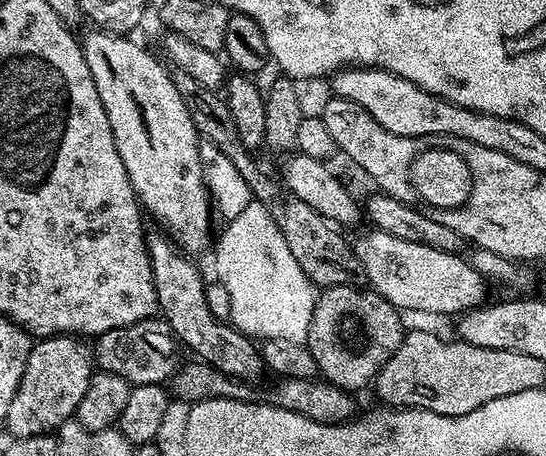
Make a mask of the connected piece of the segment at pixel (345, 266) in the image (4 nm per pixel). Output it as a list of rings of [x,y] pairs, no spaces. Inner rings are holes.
[[[280,182],[275,187],[275,197],[271,197],[271,202],[267,207],[285,237],[287,247],[294,259],[303,269],[303,273],[317,287],[324,289],[335,285],[350,284],[355,278],[353,276],[357,277],[362,274],[360,261],[356,258],[352,242],[349,239],[347,241],[332,222],[327,221],[301,199],[297,199]]]

